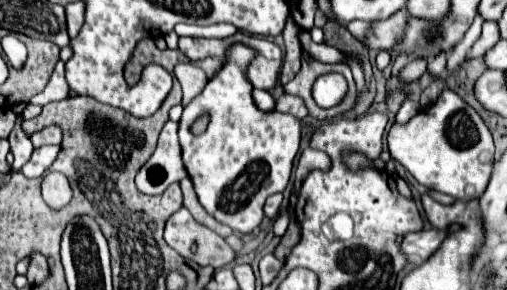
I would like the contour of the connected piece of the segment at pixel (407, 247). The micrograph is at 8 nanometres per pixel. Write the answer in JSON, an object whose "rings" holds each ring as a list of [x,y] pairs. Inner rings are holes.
{"rings":[[[428,228],[428,230],[406,234],[400,242],[400,250],[408,258],[418,256],[420,260],[428,260],[438,250],[438,244],[442,244],[442,240],[444,240],[444,232]]]}

